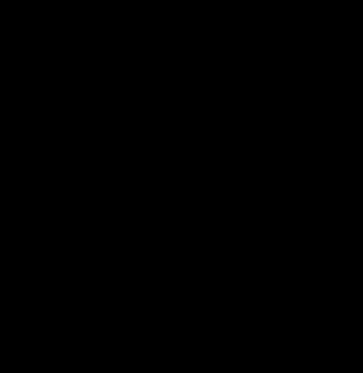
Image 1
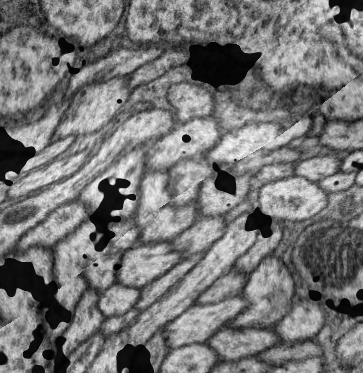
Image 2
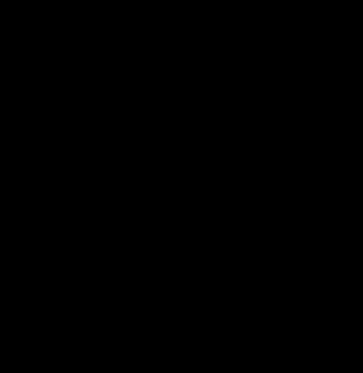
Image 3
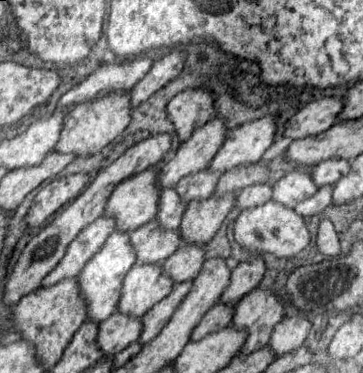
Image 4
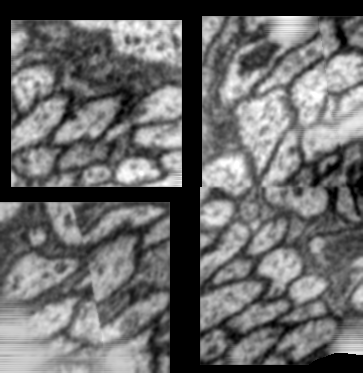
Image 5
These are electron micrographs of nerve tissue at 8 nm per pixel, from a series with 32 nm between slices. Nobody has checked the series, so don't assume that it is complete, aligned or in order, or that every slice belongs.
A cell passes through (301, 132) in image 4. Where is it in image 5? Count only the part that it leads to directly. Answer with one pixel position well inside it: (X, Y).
(170, 102)

